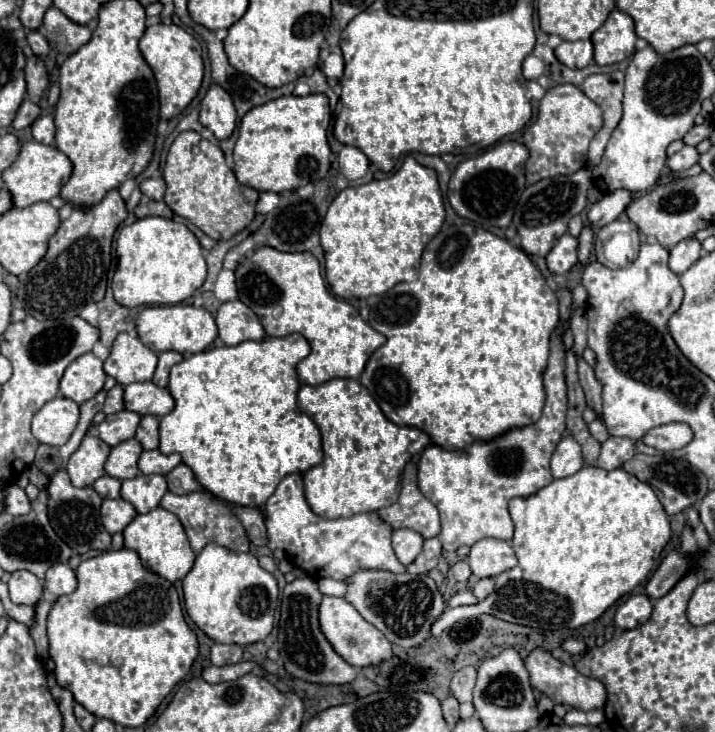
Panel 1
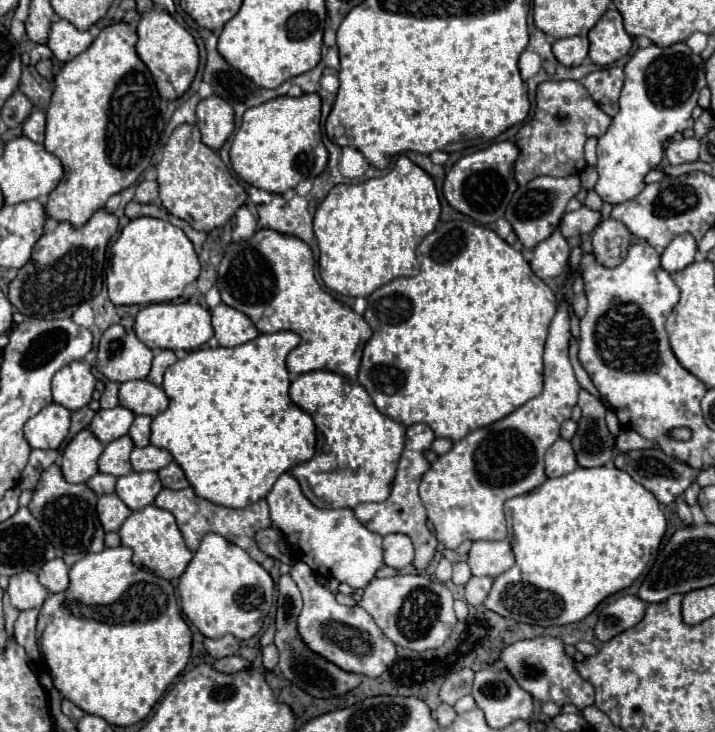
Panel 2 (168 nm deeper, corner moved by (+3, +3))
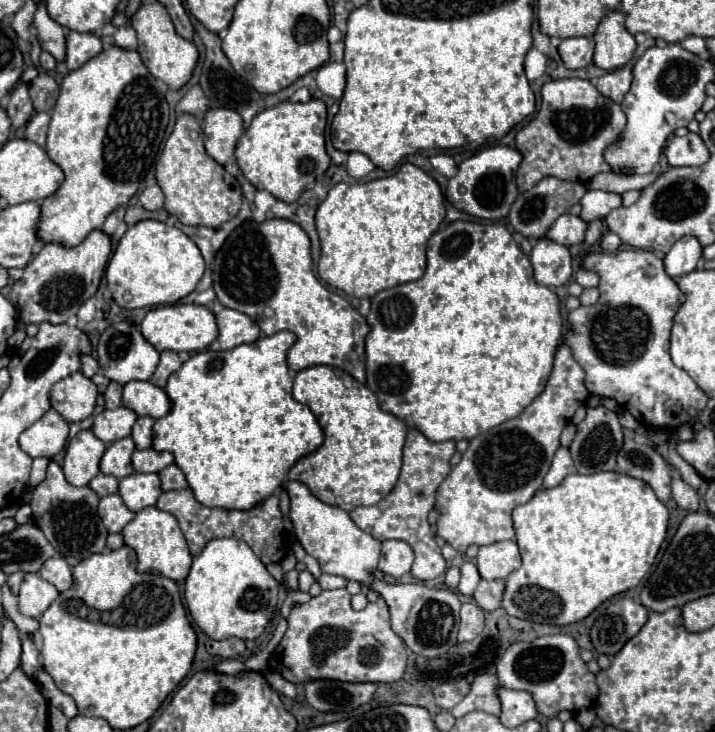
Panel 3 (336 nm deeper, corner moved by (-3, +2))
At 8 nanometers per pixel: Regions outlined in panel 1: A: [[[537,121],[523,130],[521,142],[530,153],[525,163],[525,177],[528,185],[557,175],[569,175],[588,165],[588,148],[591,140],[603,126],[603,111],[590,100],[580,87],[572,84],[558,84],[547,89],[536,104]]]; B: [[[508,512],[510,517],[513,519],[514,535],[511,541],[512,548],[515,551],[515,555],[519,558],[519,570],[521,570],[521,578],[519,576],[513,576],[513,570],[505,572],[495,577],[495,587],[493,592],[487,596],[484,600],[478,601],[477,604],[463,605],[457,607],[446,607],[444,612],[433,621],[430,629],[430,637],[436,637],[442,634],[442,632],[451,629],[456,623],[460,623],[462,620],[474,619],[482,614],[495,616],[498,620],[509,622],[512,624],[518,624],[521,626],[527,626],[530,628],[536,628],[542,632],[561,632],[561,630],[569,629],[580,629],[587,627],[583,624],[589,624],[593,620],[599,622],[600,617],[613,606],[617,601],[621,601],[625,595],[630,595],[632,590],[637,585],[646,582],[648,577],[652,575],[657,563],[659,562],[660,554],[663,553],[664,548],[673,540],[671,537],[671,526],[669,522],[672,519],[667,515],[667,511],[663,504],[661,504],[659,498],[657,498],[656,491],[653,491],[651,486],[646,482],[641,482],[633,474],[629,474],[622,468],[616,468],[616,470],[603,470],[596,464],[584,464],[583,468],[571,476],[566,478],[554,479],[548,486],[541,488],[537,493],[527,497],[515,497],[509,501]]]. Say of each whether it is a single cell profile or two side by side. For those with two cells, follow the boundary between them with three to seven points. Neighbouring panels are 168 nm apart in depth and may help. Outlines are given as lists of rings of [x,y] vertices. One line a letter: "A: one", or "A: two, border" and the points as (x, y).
A: one
B: one

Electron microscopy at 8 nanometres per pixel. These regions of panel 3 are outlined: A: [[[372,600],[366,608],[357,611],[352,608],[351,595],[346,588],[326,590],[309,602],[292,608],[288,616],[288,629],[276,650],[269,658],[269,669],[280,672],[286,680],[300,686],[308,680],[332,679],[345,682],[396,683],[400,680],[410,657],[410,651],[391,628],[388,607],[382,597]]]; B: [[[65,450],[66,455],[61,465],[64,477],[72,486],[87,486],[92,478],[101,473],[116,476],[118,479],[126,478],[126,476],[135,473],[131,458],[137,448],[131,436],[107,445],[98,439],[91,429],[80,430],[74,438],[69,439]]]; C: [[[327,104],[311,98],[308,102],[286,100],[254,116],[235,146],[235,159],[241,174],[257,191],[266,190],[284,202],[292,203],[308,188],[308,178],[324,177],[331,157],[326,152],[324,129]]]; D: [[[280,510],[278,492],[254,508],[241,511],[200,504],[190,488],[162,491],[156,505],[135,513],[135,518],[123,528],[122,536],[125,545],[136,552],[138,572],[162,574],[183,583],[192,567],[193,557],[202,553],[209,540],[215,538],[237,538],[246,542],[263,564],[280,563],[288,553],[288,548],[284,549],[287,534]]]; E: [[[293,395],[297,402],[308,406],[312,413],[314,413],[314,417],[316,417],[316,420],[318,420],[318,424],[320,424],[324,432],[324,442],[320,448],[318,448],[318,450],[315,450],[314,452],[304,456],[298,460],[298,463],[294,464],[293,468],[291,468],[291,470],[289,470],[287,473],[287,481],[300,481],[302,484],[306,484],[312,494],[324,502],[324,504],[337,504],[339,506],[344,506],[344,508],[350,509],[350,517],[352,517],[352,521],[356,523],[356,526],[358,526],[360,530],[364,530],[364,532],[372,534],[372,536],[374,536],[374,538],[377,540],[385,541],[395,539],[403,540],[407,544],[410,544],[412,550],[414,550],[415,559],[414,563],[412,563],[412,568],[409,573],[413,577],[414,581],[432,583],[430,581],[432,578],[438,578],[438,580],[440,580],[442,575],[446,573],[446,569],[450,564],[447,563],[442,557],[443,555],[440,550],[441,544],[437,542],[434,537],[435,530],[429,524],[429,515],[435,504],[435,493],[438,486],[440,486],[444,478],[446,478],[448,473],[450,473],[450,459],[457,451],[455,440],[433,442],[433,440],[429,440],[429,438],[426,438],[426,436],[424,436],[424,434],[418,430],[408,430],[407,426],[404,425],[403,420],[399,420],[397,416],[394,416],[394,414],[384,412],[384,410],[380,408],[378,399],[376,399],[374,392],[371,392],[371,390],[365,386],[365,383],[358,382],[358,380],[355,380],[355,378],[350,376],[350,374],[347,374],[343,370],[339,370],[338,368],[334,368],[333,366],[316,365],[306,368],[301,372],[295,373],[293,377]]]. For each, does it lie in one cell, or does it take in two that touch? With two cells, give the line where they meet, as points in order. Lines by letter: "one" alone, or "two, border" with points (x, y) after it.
A: one
B: two, border (107, 445), (99, 462), (99, 470), (101, 472)
C: one
D: two, border (154, 505), (164, 511), (169, 511), (175, 517), (187, 543), (187, 548), (193, 556)
E: two, border (408, 430), (403, 443), (400, 471), (393, 487), (376, 503), (349, 508)

